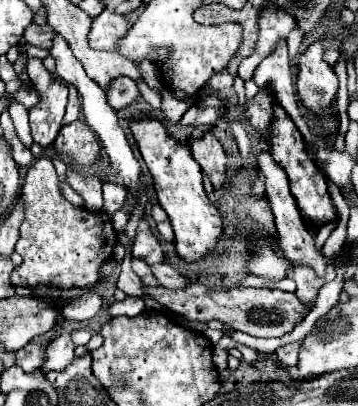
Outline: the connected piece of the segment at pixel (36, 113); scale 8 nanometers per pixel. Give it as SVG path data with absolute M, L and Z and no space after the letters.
M40 59L28 61L28 75L34 81L34 89L40 95L40 103L30 109L30 129L32 139L48 147L54 143L58 131L62 129L62 117L68 101L68 87L62 81L56 81Z

